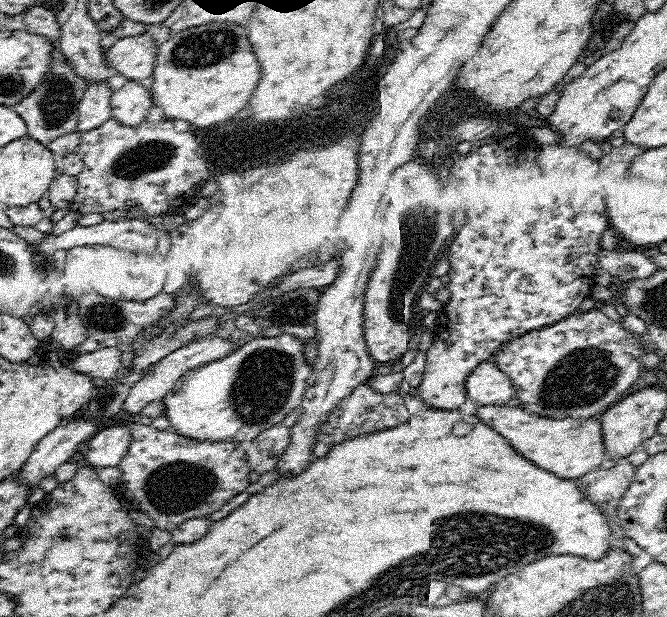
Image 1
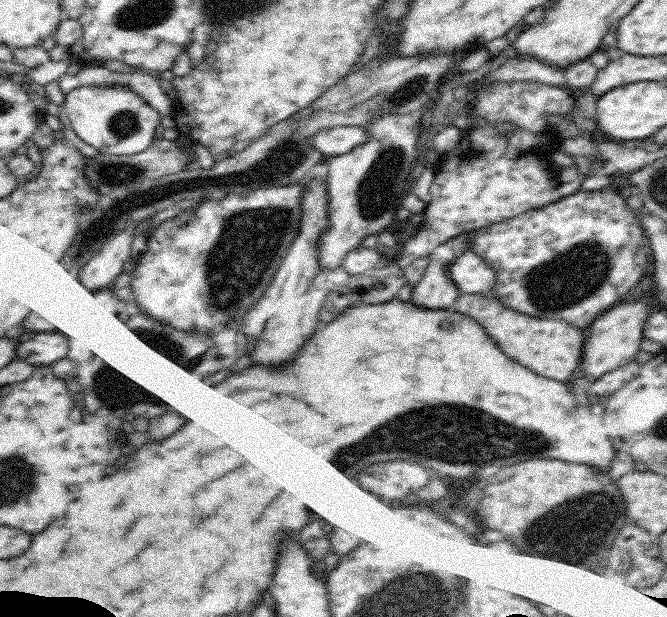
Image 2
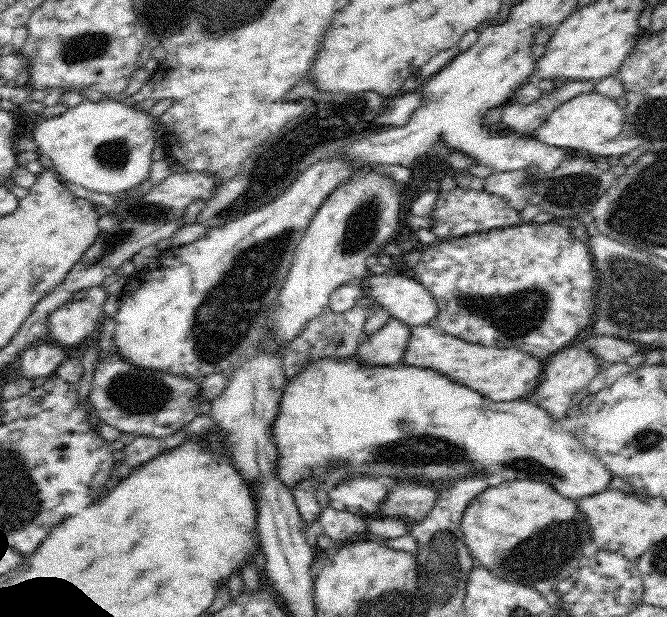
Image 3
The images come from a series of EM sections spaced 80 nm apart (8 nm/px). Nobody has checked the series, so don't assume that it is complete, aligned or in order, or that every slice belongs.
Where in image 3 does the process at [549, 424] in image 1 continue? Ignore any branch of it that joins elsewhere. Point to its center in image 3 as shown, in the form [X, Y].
[503, 374]

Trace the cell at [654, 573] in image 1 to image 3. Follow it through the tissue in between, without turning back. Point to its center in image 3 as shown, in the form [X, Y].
[620, 521]

